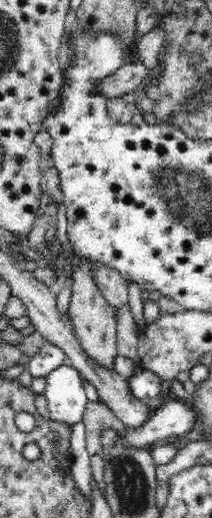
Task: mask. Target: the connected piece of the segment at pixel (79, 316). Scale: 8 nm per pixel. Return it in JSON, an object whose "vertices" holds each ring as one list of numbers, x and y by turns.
{"vertices":[[86,257,79,258,79,263,72,274,74,283,67,315,69,316,71,326,74,327,75,338,78,339,83,354,86,354,87,358,93,360,95,366,105,368,105,370,113,370,115,358,118,356,116,311,104,299,104,296,95,284,92,266,94,266,94,262,90,259,86,259]]}

